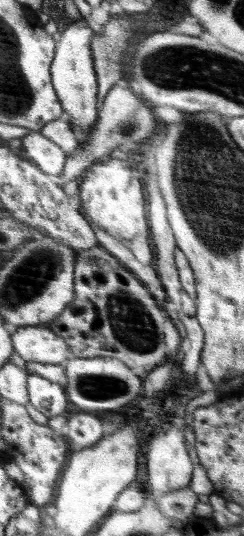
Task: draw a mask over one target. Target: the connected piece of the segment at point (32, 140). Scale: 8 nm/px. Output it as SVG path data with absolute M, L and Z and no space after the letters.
M32 131L24 136L18 147L25 153L25 158L40 165L44 172L56 177L64 174L68 152L41 132Z

